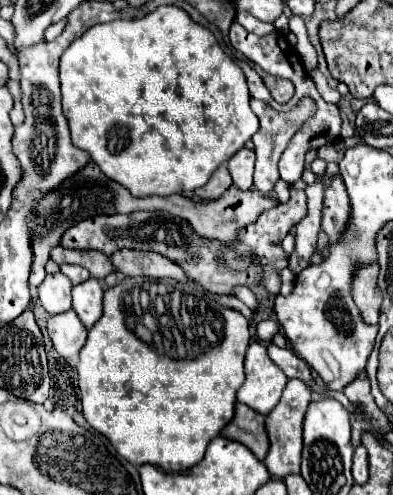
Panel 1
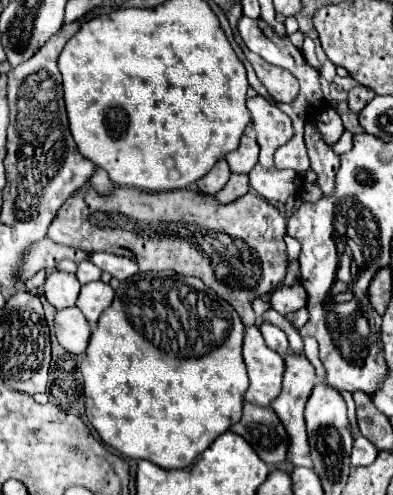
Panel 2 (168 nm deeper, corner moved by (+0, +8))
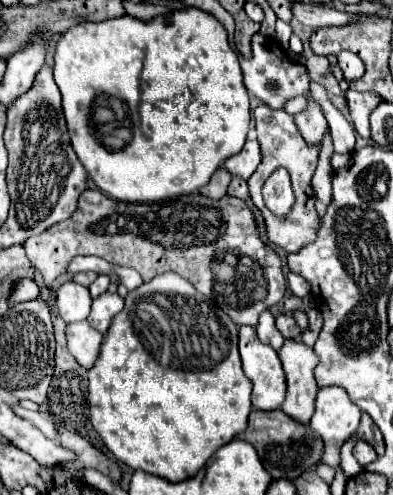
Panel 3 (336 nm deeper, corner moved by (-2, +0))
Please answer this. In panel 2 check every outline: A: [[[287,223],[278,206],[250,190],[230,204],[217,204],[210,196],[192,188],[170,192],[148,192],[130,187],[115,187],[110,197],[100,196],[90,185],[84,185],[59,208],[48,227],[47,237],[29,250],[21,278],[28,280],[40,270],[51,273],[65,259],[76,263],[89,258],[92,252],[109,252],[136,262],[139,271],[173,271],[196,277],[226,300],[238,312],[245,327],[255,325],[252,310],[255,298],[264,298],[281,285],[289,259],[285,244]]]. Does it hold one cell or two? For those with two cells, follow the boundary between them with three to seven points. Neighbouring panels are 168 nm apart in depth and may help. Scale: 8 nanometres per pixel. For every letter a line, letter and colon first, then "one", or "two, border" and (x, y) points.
A: two, border (47, 238), (68, 245), (89, 252)

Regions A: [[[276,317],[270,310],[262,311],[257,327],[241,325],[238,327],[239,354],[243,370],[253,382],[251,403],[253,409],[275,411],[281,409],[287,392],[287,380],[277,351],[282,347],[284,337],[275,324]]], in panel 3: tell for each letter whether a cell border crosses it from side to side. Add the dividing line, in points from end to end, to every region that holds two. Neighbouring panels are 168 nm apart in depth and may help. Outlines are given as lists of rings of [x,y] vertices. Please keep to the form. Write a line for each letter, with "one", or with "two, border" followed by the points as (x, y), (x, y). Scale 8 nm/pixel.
A: two, border (256, 327), (257, 336), (277, 350)

